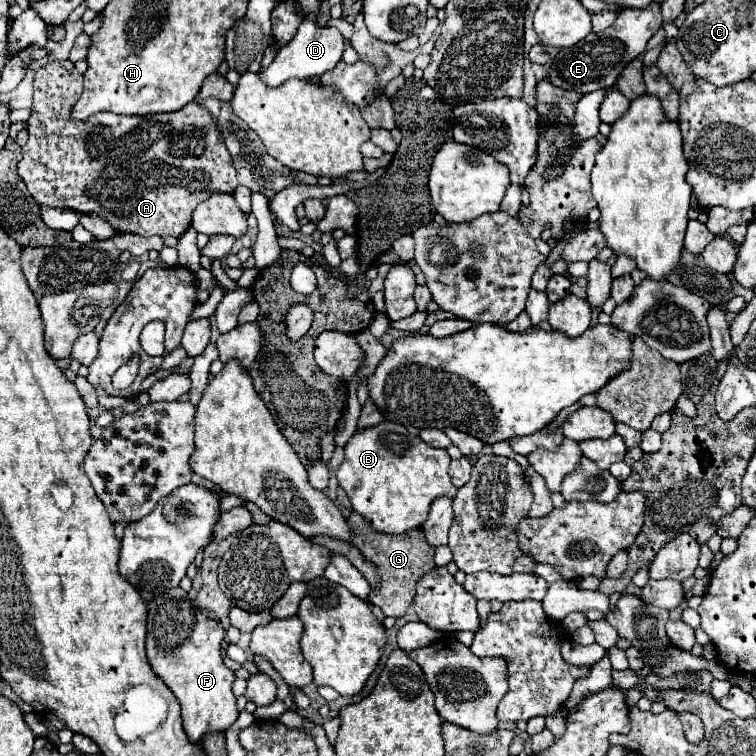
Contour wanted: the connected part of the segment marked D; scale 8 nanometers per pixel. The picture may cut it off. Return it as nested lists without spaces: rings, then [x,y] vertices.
[[[303,20],[295,38],[277,52],[271,66],[263,68],[259,72],[259,76],[267,86],[273,88],[273,86],[281,86],[289,78],[319,76],[319,74],[331,70],[341,60],[341,56],[343,56],[343,36],[337,28],[321,28],[311,20]]]

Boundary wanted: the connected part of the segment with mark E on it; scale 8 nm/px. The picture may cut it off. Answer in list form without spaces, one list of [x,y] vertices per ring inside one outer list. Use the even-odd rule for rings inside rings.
[[[651,2],[643,10],[633,10],[633,8],[619,10],[617,20],[611,28],[607,28],[599,34],[591,32],[577,46],[563,48],[553,58],[553,66],[549,70],[547,80],[553,86],[559,86],[563,90],[575,90],[581,94],[593,92],[595,88],[601,88],[601,86],[611,86],[619,78],[619,72],[623,72],[623,68],[631,60],[635,60],[637,56],[641,56],[645,52],[647,40],[661,28],[661,24],[663,24],[663,18],[661,18],[659,2]]]

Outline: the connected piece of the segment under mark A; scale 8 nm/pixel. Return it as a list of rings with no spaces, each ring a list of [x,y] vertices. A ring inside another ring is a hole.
[[[53,60],[49,64],[45,64],[43,68],[39,68],[35,72],[35,96],[33,96],[33,108],[31,108],[31,116],[29,116],[29,140],[23,146],[23,158],[17,166],[17,172],[21,176],[21,180],[25,182],[29,194],[33,196],[33,200],[39,206],[49,206],[49,208],[71,208],[75,212],[81,214],[97,214],[101,218],[105,218],[115,230],[121,232],[133,232],[139,236],[161,236],[161,238],[169,238],[175,236],[179,238],[189,226],[191,226],[191,214],[195,210],[195,206],[203,200],[207,200],[207,196],[215,194],[215,192],[227,192],[231,194],[239,185],[237,176],[235,176],[235,168],[231,162],[231,154],[227,152],[225,144],[223,144],[223,136],[219,132],[219,128],[215,126],[213,118],[207,114],[207,110],[195,102],[189,102],[185,108],[177,110],[177,112],[169,112],[169,114],[151,114],[151,116],[123,116],[123,114],[113,114],[113,112],[99,112],[91,118],[87,118],[85,122],[79,122],[71,116],[71,108],[73,108],[73,96],[79,96],[83,88],[83,74],[77,72],[75,64],[71,60]]]

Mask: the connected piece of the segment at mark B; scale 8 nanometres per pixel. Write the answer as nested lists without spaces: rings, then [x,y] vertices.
[[[387,420],[355,432],[345,444],[345,460],[337,470],[339,486],[347,492],[353,510],[383,534],[403,534],[421,526],[435,498],[453,498],[457,492],[447,474],[451,464],[447,450],[431,448],[421,438],[405,434],[401,424]]]

